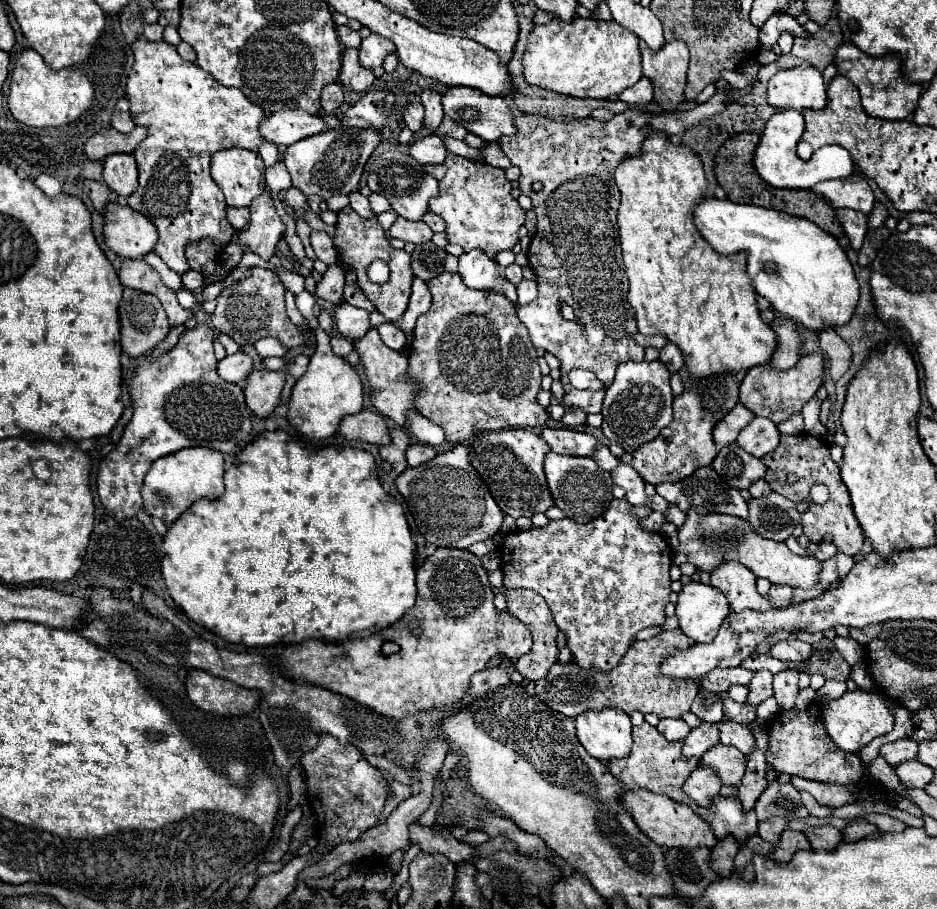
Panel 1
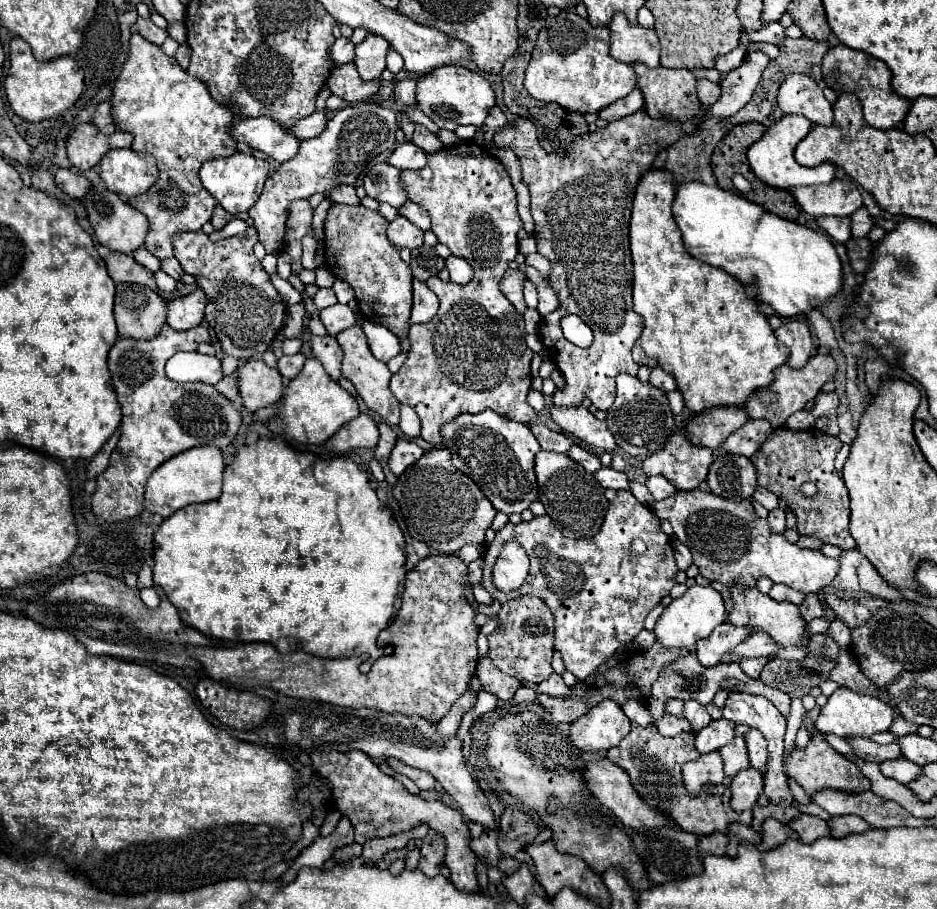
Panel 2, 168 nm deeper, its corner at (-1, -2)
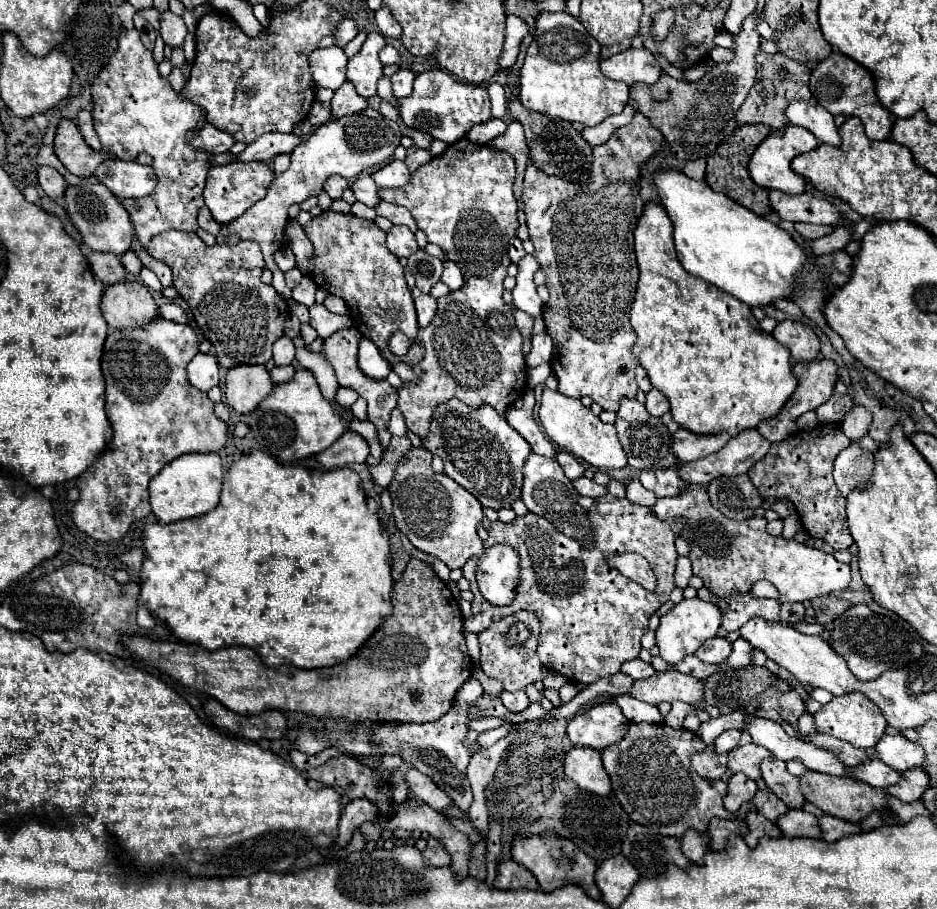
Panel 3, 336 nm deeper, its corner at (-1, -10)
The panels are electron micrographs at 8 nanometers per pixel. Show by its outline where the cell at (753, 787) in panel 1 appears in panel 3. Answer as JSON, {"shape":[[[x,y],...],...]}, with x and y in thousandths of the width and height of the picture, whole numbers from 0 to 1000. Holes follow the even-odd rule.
{"shape":[[[793,850],[780,853],[780,857],[776,861],[776,875],[772,877],[774,890],[778,894],[787,894],[793,883],[797,883],[797,881],[804,879],[806,870],[808,870],[808,864],[806,864],[804,857],[795,855]]]}

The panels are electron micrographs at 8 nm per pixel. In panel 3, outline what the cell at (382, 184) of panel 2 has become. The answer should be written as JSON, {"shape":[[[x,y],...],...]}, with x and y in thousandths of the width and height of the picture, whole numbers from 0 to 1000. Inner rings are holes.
{"shape":[[[394,193],[381,195],[381,197],[375,201],[372,208],[377,210],[377,215],[379,215],[381,221],[385,221],[385,223],[390,223],[390,226],[394,226],[394,228],[398,228],[398,226],[402,226],[402,223],[407,221],[404,215],[402,215],[402,208],[404,208],[404,206],[398,201],[398,197],[396,197]]]}

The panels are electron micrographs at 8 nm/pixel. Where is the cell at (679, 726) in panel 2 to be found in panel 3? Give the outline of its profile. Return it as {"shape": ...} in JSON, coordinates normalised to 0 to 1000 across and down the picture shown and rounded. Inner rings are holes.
{"shape":[[[716,773],[716,782],[710,787],[710,795],[714,795],[714,800],[729,800],[729,791],[733,784],[742,782],[740,778],[735,778],[735,773]]]}

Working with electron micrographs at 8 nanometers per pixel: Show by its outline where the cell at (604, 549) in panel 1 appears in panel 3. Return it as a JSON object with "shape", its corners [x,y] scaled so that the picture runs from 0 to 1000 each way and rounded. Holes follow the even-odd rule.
{"shape":[[[654,545],[635,549],[635,558],[629,560],[629,575],[633,580],[633,593],[612,593],[594,584],[590,575],[567,562],[560,569],[550,569],[545,575],[528,573],[522,580],[518,602],[539,597],[554,608],[554,641],[550,646],[550,659],[545,666],[524,666],[509,646],[507,617],[494,624],[494,635],[503,641],[507,655],[503,663],[503,677],[496,679],[496,696],[511,696],[524,685],[547,677],[552,672],[567,672],[577,683],[577,699],[573,721],[577,729],[603,743],[612,751],[635,751],[641,745],[661,740],[667,727],[680,725],[684,716],[684,701],[691,694],[693,679],[714,661],[720,646],[718,630],[723,619],[720,593],[733,578],[731,571],[705,573],[695,558],[671,553]],[[680,608],[686,611],[699,635],[701,650],[691,652],[678,639],[665,635],[661,626],[648,619],[650,611]]]}

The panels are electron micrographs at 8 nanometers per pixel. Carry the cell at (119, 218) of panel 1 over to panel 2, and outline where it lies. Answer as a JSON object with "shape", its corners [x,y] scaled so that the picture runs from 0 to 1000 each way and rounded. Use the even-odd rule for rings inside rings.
{"shape":[[[104,204],[95,210],[89,223],[93,228],[95,243],[101,252],[101,261],[106,263],[108,270],[116,272],[118,276],[127,276],[127,278],[142,278],[148,272],[153,272],[155,261],[159,256],[159,241],[150,232],[142,230],[136,221],[131,221],[125,212],[118,212],[112,206]]]}

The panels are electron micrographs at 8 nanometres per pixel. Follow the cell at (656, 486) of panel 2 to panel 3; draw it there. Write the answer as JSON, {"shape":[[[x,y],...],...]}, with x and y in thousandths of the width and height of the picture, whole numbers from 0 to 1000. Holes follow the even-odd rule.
{"shape":[[[676,527],[669,536],[667,536],[667,547],[673,551],[673,553],[680,553],[680,556],[691,556],[695,558],[701,547],[695,542],[695,540],[688,540],[688,536],[684,536],[684,531],[680,527]]]}

